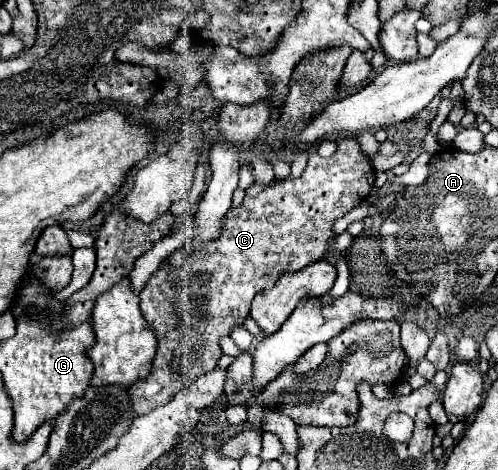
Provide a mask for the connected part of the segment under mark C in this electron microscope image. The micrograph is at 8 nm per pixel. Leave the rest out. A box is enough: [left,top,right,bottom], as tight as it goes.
[131,135,375,415]

